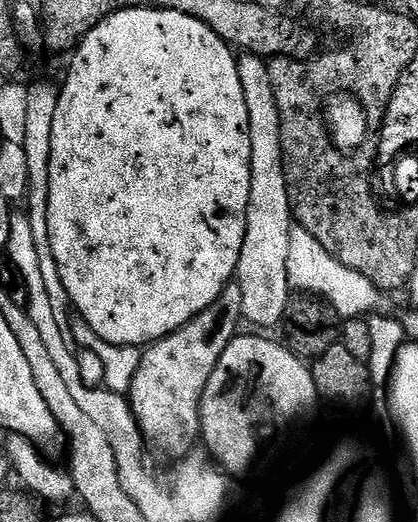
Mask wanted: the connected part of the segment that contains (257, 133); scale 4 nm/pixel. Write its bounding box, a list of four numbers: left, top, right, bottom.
[235,54,293,330]

